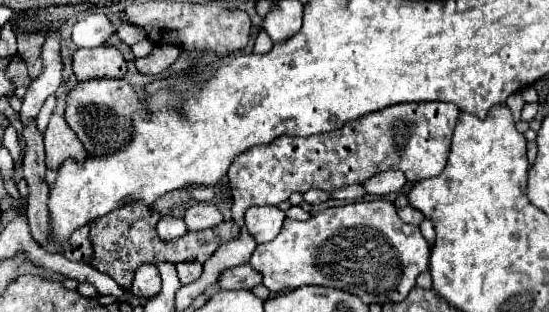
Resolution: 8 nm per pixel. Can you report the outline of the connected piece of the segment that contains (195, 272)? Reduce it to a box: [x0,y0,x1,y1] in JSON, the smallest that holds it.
[177,262,201,284]

